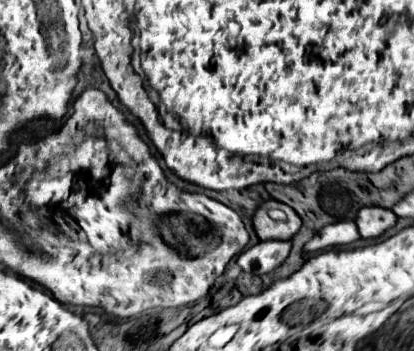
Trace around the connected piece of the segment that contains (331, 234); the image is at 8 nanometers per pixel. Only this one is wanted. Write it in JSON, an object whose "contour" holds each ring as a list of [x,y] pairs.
{"contour":[[[335,222],[335,224],[327,224],[323,226],[305,246],[303,252],[317,252],[317,250],[325,250],[325,248],[333,248],[333,246],[343,246],[343,244],[351,244],[359,240],[355,222]]]}

